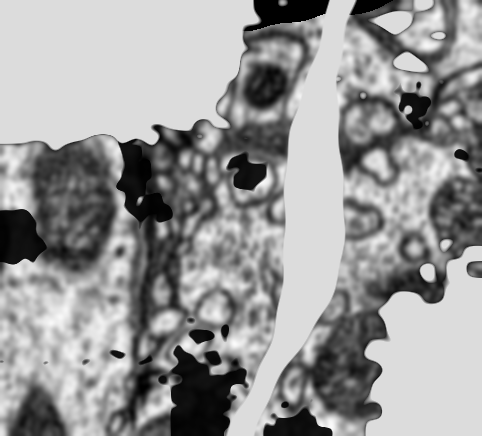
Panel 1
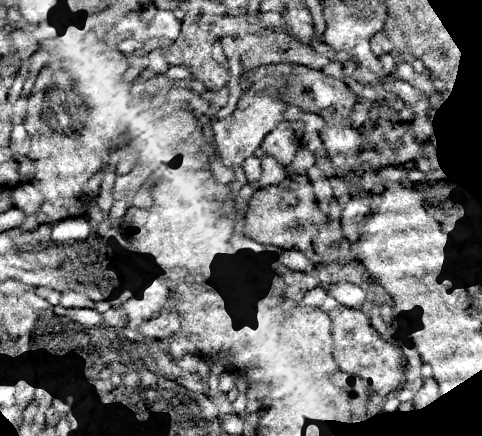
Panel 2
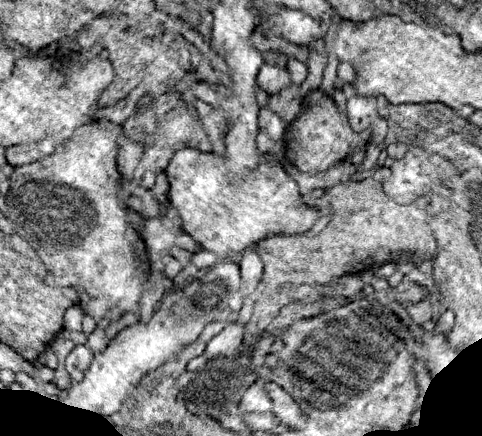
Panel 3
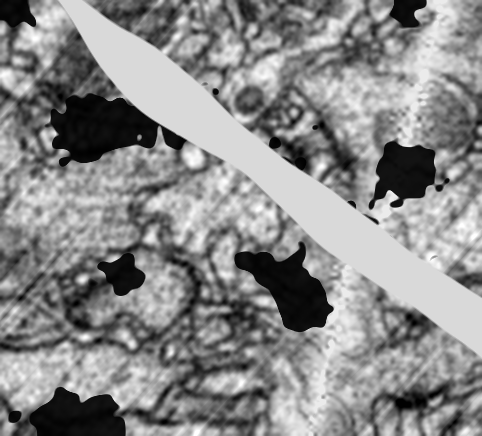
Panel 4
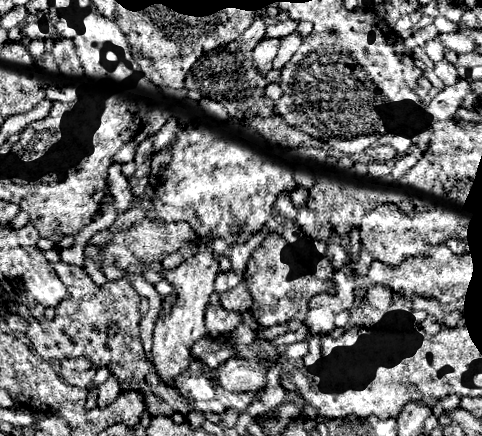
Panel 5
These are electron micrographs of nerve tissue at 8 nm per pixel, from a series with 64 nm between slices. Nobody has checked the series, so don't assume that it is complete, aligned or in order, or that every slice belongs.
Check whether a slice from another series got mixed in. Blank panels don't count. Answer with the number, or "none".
1

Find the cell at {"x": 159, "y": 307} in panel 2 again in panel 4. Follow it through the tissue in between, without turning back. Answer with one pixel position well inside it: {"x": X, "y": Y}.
{"x": 193, "y": 156}

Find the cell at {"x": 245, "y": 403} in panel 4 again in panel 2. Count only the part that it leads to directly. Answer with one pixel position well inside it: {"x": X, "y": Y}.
{"x": 264, "y": 37}

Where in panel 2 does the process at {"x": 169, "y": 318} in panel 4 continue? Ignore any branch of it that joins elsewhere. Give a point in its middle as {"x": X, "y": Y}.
{"x": 268, "y": 222}

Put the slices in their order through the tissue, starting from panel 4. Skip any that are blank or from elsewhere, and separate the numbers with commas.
4, 3, 5, 2

